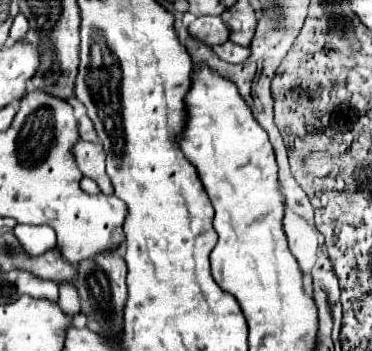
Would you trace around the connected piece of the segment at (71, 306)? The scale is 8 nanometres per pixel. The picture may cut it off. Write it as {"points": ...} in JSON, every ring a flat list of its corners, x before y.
{"points":[[59,283,59,300,58,304,63,312,74,316,81,310,81,304,78,298,76,287,70,283]]}

